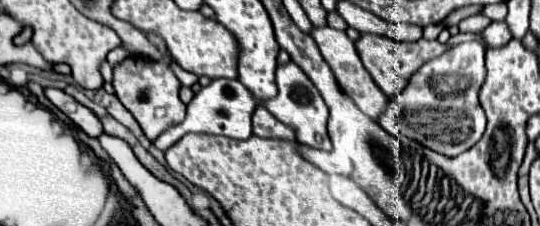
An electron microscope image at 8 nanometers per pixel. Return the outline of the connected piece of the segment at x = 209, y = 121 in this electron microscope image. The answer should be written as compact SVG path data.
M224 78L212 80L186 106L186 118L180 124L174 124L168 130L164 130L154 140L154 146L158 150L168 150L174 142L178 142L188 132L222 134L228 138L250 138L252 136L252 122L250 122L252 114L254 114L254 98L240 80L224 80Z

